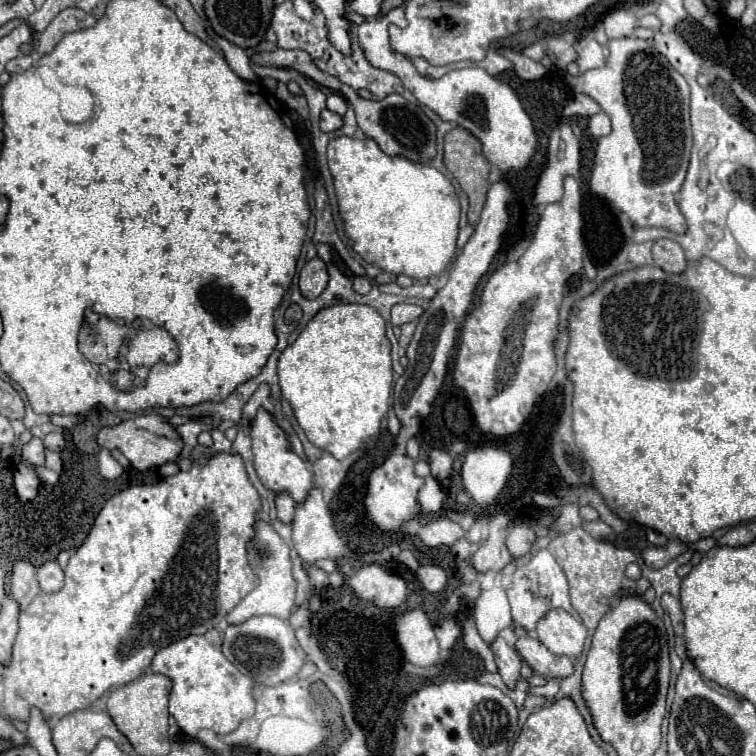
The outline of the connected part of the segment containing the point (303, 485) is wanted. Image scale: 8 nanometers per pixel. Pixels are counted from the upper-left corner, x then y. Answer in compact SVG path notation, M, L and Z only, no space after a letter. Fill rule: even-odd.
M259 408L253 424L251 424L251 440L253 440L253 464L257 470L257 476L261 478L261 482L273 490L273 492L281 492L287 490L295 502L303 502L305 494L309 488L313 488L313 474L311 468L305 460L301 460L289 442L287 432L275 422L273 414L267 412L265 408Z

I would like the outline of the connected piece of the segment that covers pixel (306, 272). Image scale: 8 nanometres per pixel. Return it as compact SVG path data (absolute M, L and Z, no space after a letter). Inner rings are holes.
M313 258L301 268L299 290L305 298L317 298L325 290L327 282L329 282L329 274L321 258Z

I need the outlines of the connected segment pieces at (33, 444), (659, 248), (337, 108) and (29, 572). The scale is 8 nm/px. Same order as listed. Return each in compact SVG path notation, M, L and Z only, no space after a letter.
M31 438L31 442L27 442L21 450L21 456L23 460L27 460L29 464L35 464L35 466L43 466L45 464L45 446L39 438Z
M667 238L653 242L653 260L655 260L655 266L671 274L683 272L687 266L683 248L675 240L667 240Z
M329 94L329 96L327 96L327 108L329 108L331 112L343 116L345 110L347 110L347 104L345 104L345 100L343 100L339 94Z
M17 560L11 572L11 596L21 604L21 608L25 608L37 594L37 568L29 560Z

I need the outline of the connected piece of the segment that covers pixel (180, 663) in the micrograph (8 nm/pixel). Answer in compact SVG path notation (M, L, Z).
M215 628L203 636L187 636L161 648L151 662L151 672L171 678L173 688L169 714L191 738L203 728L213 730L215 734L229 734L243 718L251 718L255 712L253 680L241 674L223 656L221 634Z

